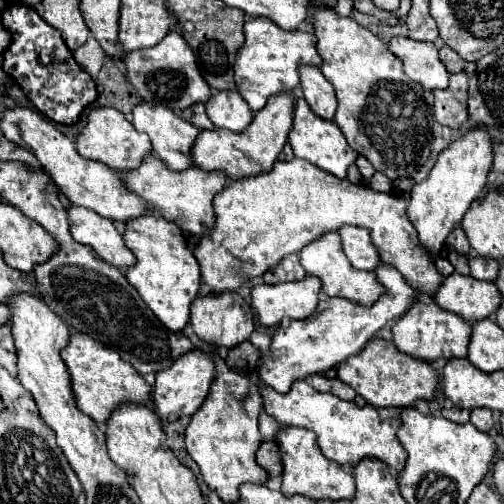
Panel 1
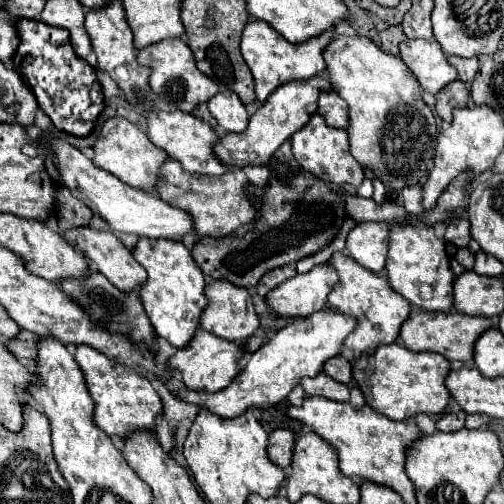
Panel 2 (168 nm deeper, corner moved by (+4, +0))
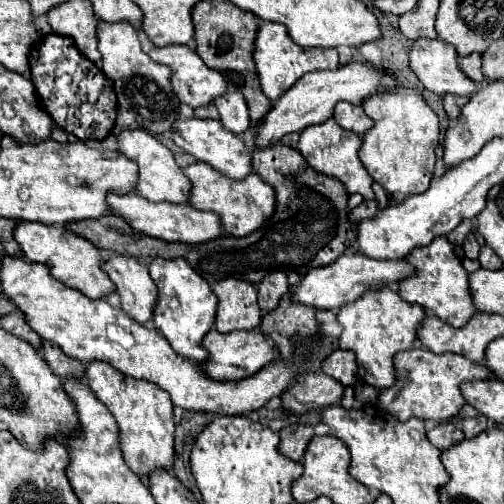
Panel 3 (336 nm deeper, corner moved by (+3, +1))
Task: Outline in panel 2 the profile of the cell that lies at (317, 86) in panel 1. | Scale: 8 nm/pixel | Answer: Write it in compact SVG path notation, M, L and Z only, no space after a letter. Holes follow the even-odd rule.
M321 91L317 101L317 113L331 127L347 127L347 103L335 91Z

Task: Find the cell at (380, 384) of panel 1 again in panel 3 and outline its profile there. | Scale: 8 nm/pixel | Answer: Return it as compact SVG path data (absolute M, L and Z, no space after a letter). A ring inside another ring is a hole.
M412 348L408 352L396 354L394 364L396 364L396 372L400 378L396 386L382 390L380 408L400 418L400 422L406 422L410 418L446 422L454 418L466 404L460 392L462 382L488 380L494 376L486 364L464 360L458 354L434 354L430 350L420 350L420 348Z

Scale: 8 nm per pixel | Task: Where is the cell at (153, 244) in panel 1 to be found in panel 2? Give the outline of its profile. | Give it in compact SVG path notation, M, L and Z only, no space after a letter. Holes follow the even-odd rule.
M139 237L133 249L133 257L147 271L147 281L139 287L139 297L151 319L151 325L155 327L155 333L177 349L185 347L199 327L199 315L207 305L207 299L203 295L203 273L191 259L191 251L179 239Z

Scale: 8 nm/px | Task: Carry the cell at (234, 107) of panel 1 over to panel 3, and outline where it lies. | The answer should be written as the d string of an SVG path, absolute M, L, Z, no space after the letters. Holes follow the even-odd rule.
M228 90L220 98L216 98L216 108L220 112L220 122L232 130L234 134L242 134L250 128L250 116L244 96L238 90Z

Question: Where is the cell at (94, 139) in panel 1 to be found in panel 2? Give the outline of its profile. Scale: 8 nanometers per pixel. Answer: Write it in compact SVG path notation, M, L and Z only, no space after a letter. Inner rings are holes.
M111 117L103 123L101 133L97 141L93 143L93 151L95 151L93 163L97 167L113 173L123 183L131 183L133 187L143 189L143 191L153 191L153 185L159 179L159 167L167 159L167 153L161 147L153 145L147 139L147 135L125 117Z

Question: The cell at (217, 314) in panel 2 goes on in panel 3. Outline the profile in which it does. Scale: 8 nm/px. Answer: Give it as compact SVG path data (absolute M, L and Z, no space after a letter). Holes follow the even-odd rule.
M226 278L216 282L212 290L218 296L218 312L214 324L218 332L254 330L260 326L256 288L250 282Z

